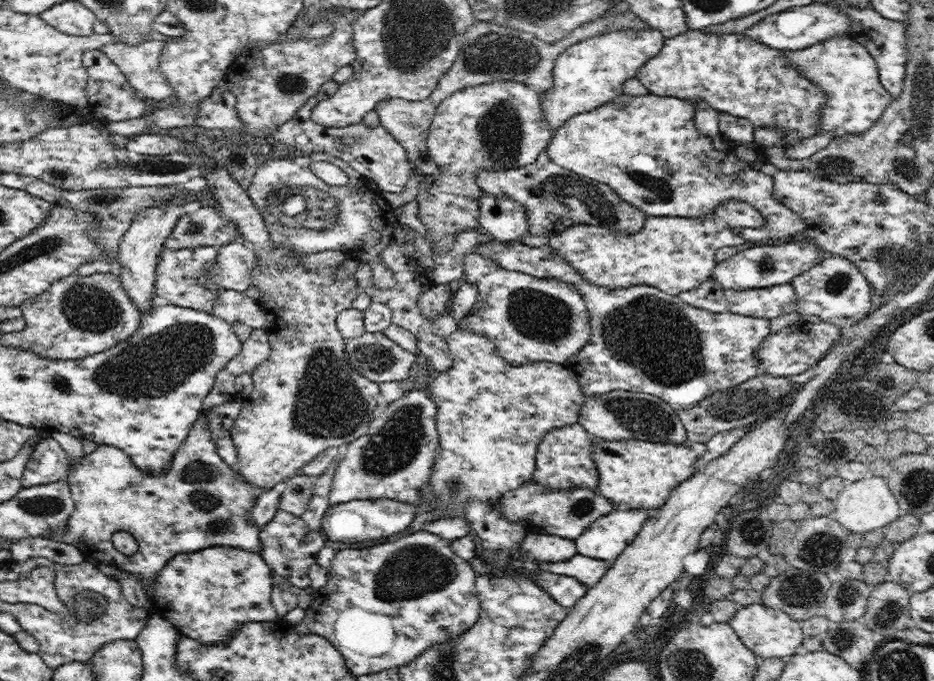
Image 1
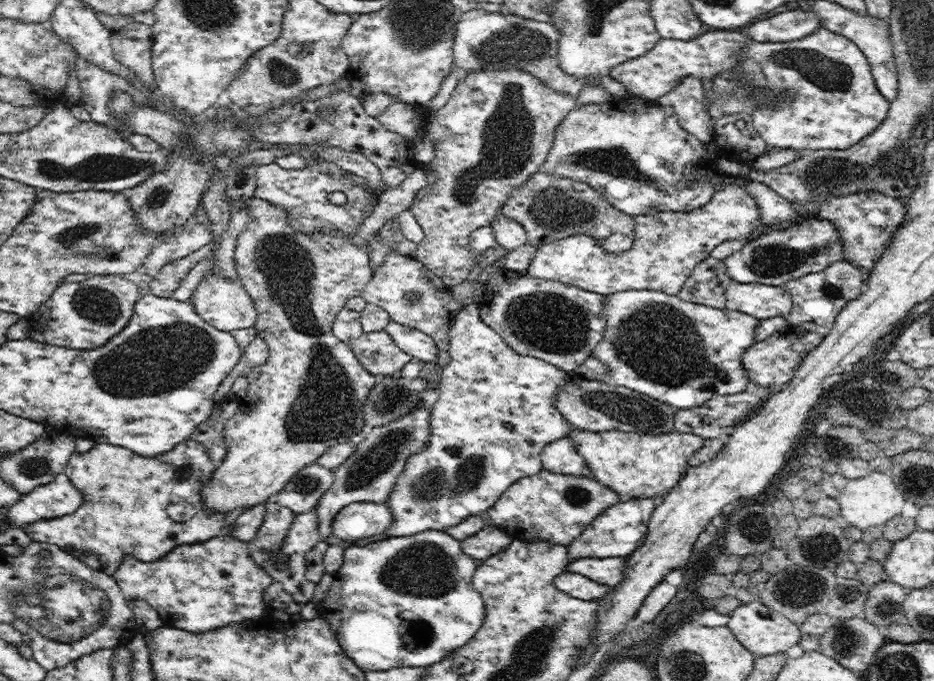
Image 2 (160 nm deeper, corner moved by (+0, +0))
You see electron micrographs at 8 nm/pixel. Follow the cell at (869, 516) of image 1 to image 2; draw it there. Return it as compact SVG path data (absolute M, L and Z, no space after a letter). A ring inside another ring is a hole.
M871 473L858 480L847 480L846 487L840 492L836 500L840 503L841 515L839 520L845 527L856 526L864 532L870 527L881 528L894 516L902 513L902 507L906 502L903 495L898 493L892 478L884 474Z

